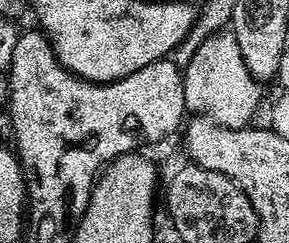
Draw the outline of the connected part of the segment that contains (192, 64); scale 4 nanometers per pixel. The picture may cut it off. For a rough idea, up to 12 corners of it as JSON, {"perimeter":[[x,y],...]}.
{"perimeter":[[230,29],[182,69],[187,112],[226,128],[261,106]]}

